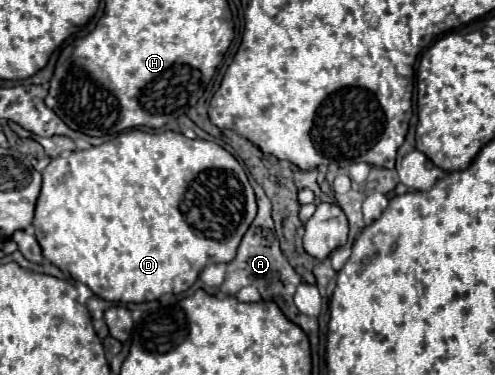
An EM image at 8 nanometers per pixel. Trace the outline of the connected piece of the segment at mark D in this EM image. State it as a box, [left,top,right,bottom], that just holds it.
[34,130,256,302]

